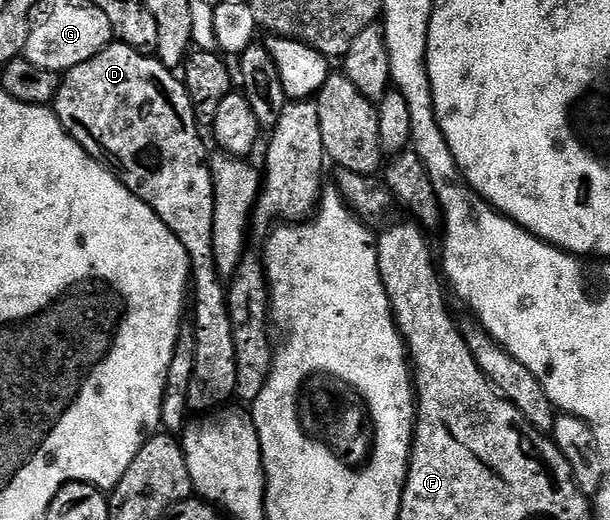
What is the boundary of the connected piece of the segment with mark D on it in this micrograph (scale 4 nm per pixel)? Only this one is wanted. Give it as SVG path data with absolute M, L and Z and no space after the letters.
M112 42L100 54L80 62L62 76L58 97L52 111L64 130L98 163L106 165L134 196L139 196L180 238L190 256L192 268L192 329L196 340L195 370L188 390L189 411L209 414L229 405L236 396L236 342L232 334L232 318L228 288L220 275L214 251L216 227L216 176L206 165L206 148L202 145L200 125L185 83L153 55L137 52L121 42Z

